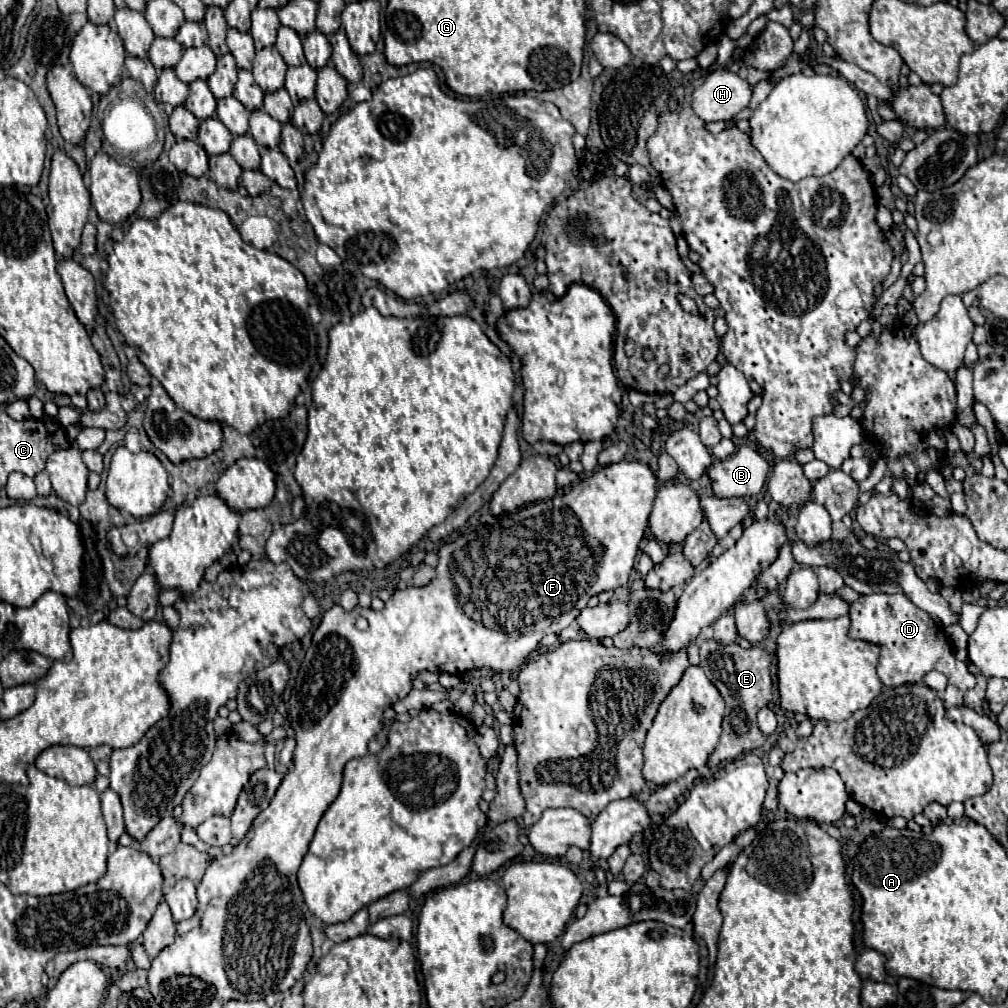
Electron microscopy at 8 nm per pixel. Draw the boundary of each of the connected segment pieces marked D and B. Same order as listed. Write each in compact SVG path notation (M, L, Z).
M871 593L861 595L849 605L849 637L875 643L881 647L877 675L883 685L899 687L905 683L921 683L929 671L941 671L947 675L949 683L961 691L975 687L975 677L967 671L965 663L955 659L949 639L945 641L943 627L927 615L927 611L915 607L903 593Z
M745 445L727 459L715 461L707 469L713 495L719 499L757 495L765 485L767 473L769 463Z

